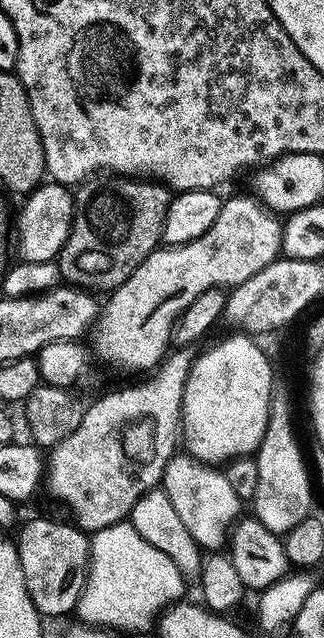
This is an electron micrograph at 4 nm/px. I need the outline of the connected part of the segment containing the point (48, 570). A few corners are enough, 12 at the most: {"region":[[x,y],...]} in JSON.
{"region":[[31,521],[17,536],[39,616],[74,614],[91,541],[74,524]]}

